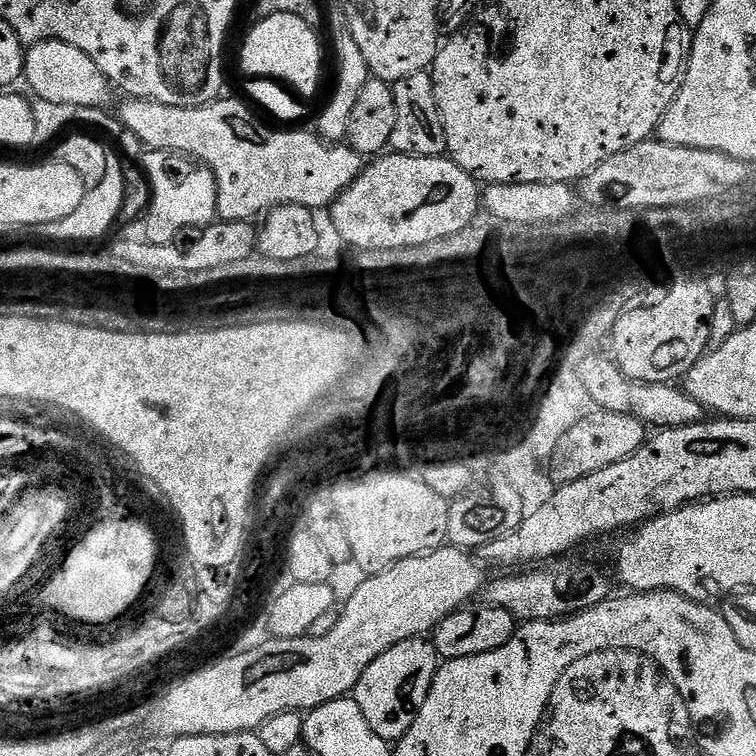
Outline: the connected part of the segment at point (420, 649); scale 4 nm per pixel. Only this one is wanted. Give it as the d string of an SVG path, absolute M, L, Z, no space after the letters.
M419 638L394 645L365 670L361 680L356 684L354 699L362 714L366 714L370 730L374 730L378 738L399 742L404 739L406 733L412 731L416 716L422 710L432 689L436 669L441 663L441 657L436 655L435 643Z

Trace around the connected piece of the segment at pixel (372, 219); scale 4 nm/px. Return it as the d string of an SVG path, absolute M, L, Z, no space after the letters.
M403 154L381 155L379 158L373 159L371 163L365 167L359 179L355 181L331 205L334 210L334 215L337 222L337 228L344 234L344 239L352 241L352 244L359 244L360 247L366 248L392 248L392 245L409 245L420 244L420 241L434 240L439 236L447 236L448 233L454 233L459 228L470 227L477 219L476 211L479 213L482 208L482 188L481 185L474 179L466 170L462 170L462 166L458 166L447 155L442 156L405 156Z

